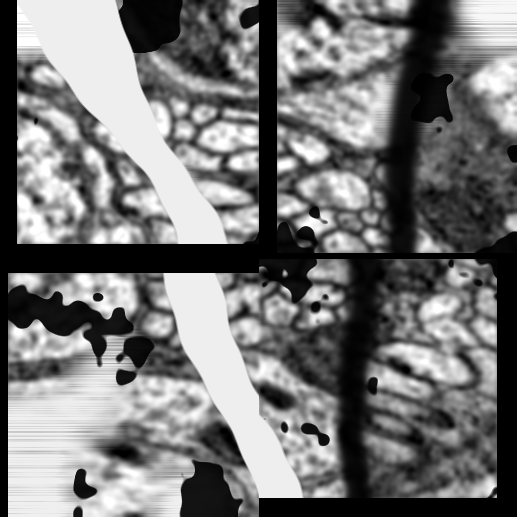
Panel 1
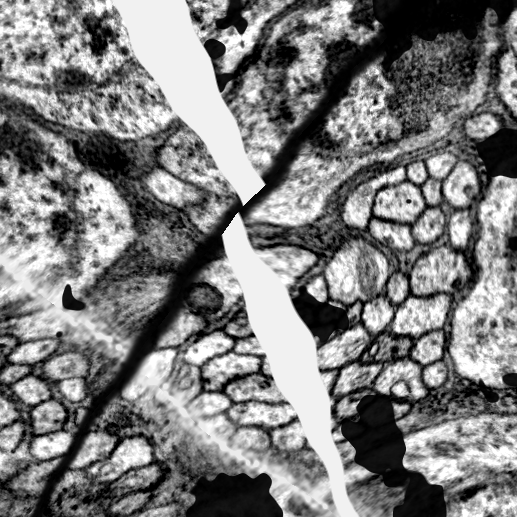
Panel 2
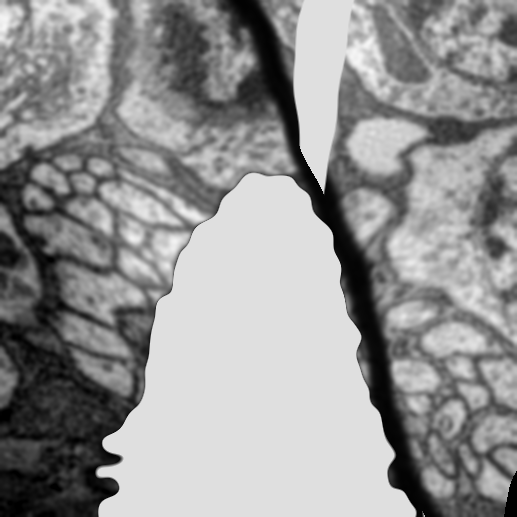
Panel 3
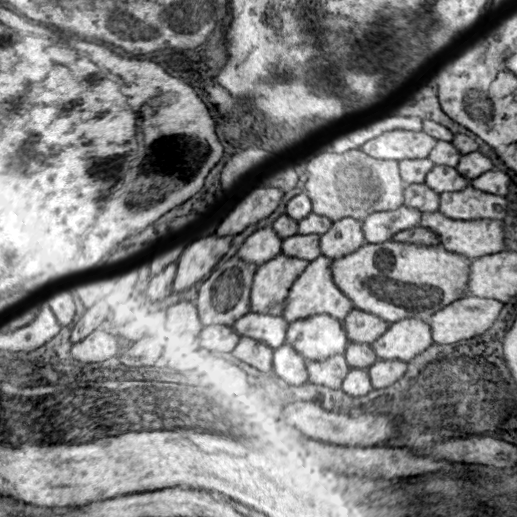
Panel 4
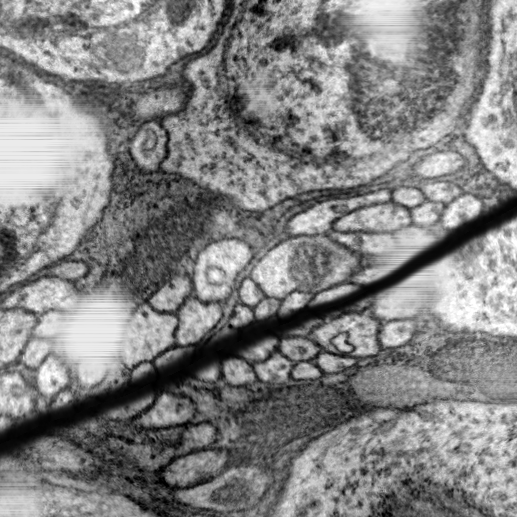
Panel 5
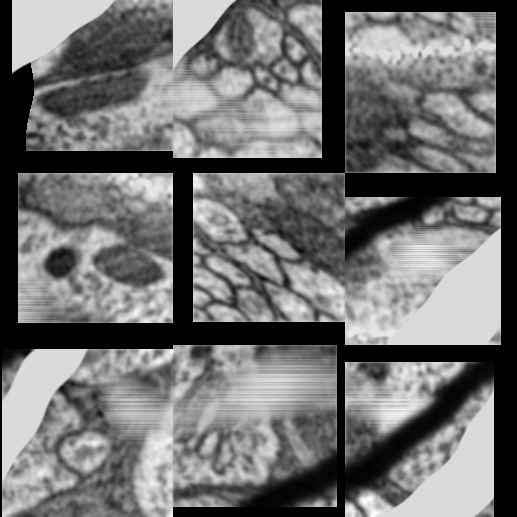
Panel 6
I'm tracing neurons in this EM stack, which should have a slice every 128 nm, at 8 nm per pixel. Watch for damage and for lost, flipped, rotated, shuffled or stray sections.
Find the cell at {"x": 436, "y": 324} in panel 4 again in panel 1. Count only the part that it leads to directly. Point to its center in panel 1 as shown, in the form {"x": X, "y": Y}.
{"x": 159, "y": 324}

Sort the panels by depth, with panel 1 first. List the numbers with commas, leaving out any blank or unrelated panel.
1, 2, 6, 5, 3, 4

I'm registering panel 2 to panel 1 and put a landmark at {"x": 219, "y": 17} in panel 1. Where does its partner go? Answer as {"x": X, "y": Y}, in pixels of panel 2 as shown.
{"x": 399, "y": 88}

